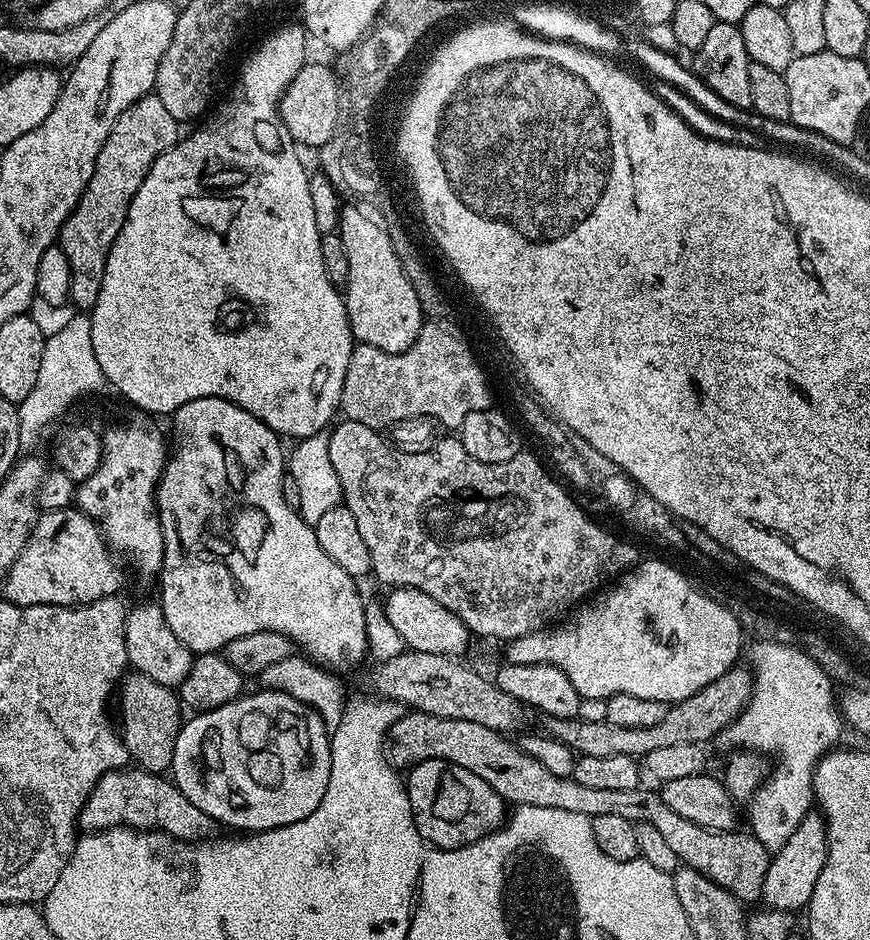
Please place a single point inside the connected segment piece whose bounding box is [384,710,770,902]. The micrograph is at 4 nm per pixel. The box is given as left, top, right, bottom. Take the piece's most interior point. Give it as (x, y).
(735, 860)

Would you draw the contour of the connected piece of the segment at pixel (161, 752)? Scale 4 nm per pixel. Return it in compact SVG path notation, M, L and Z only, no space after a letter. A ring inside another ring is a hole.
M132 670L129 671L127 675L123 677L123 679L121 679L118 685L118 700L119 696L120 696L120 720L118 716L118 728L119 731L122 733L122 739L124 741L124 745L128 747L129 757L131 757L133 761L136 760L135 763L139 765L139 767L143 768L144 771L146 772L155 772L157 774L167 773L169 769L171 769L172 767L172 759L174 758L174 742L178 738L178 734L180 733L180 726L182 723L182 715L180 716L180 712L182 713L182 705L180 702L179 695L177 695L177 693L173 691L173 689L167 688L166 686L162 686L162 682L154 682L154 678L146 678L146 674L142 674L141 672Z

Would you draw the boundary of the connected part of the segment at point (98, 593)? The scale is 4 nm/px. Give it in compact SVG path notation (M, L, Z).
M69 506L66 508L53 508L51 510L41 511L39 515L37 515L36 525L30 534L27 546L20 551L18 558L14 562L14 566L8 571L8 577L2 582L2 588L4 588L4 592L2 592L3 599L18 605L20 608L25 608L26 606L70 606L74 608L77 604L89 604L90 602L101 600L107 596L117 595L117 593L121 591L119 588L124 584L124 572L116 565L115 559L117 560L117 557L114 555L112 549L109 548L108 541L105 540L104 536L100 533L100 527L84 512L81 512L79 508Z

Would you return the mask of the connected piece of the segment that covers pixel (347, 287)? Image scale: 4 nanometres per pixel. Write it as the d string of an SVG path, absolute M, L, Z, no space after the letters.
M352 206L356 208L345 207L340 214L340 226L339 234L342 238L342 246L346 246L346 262L348 263L348 282L343 285L342 295L344 297L344 305L346 306L346 314L348 315L348 321L352 327L352 335L361 344L369 344L374 346L378 350L386 350L390 354L398 354L399 352L405 352L409 346L414 342L414 338L418 338L420 333L421 324L425 323L426 317L424 311L420 309L420 303L418 302L418 294L414 294L414 286L410 282L410 278L406 278L406 274L402 270L402 266L398 262L398 254L394 250L391 238L388 237L388 231L385 230L383 223L379 219L371 220L366 213L363 212L363 207Z

